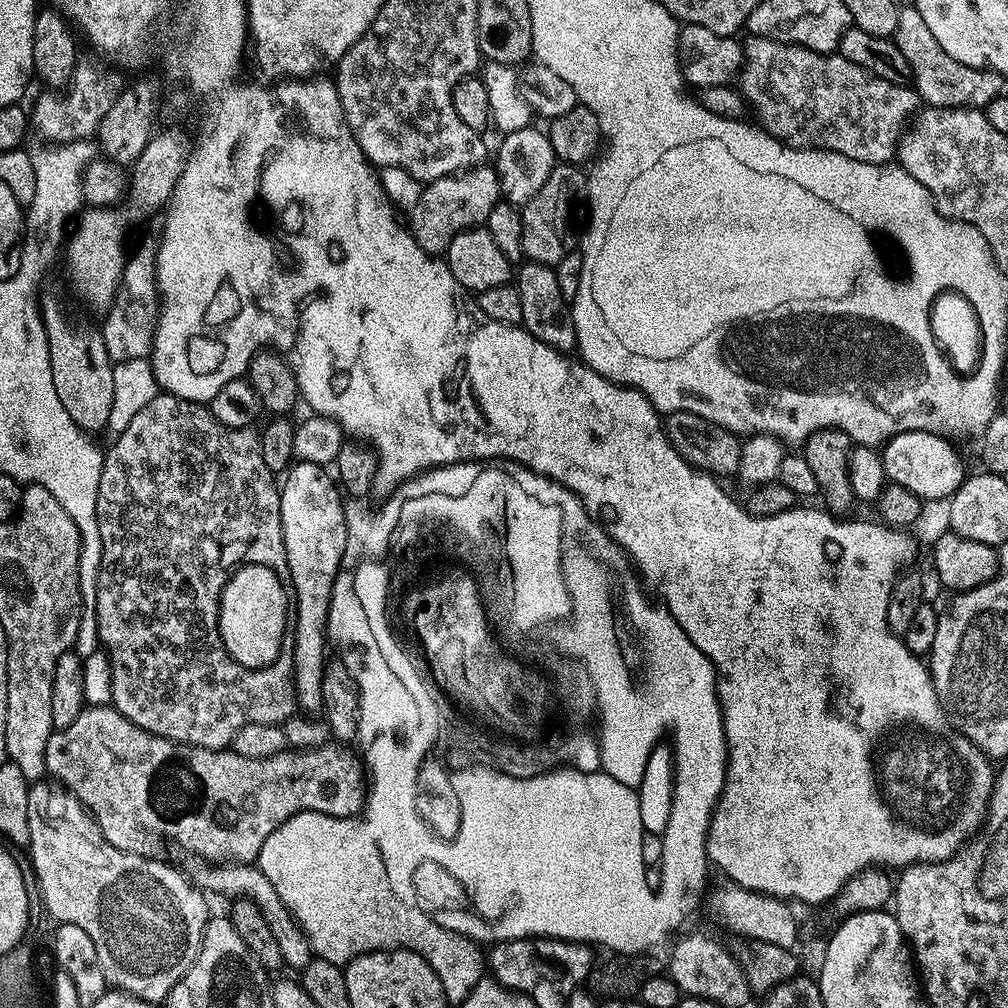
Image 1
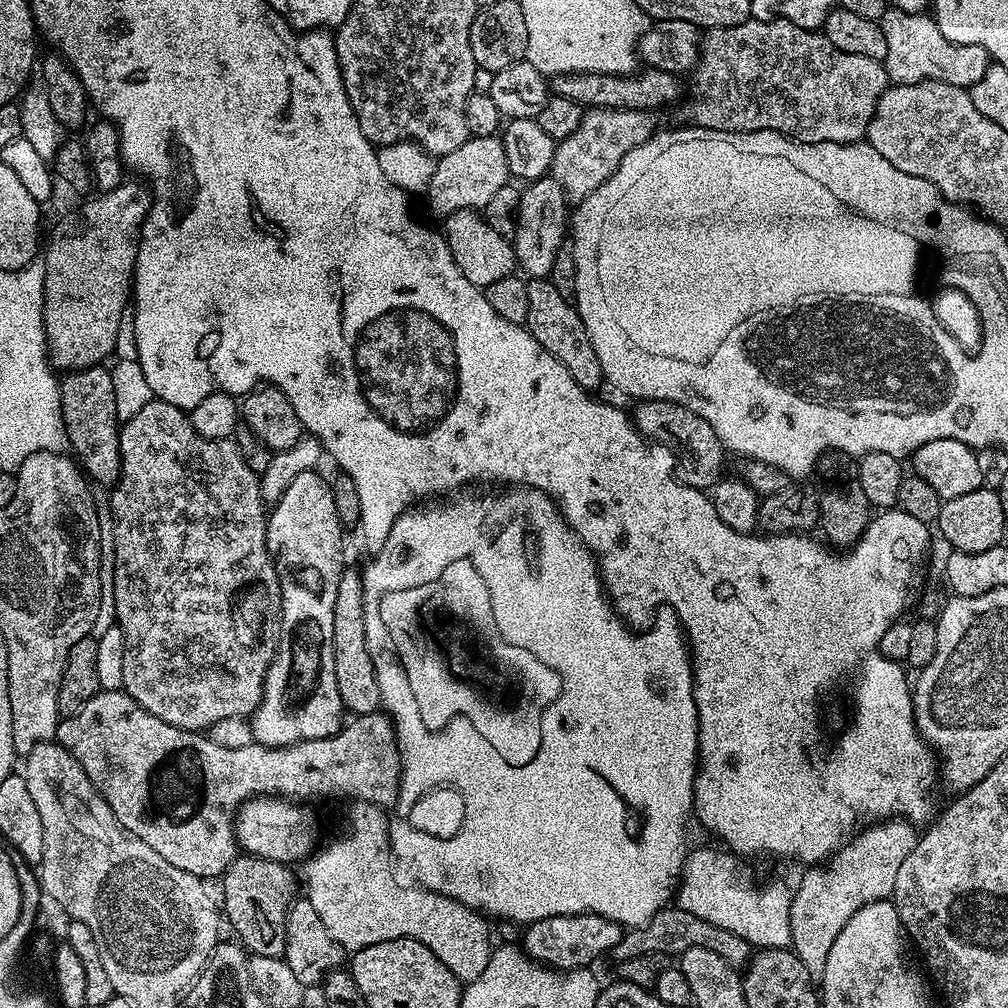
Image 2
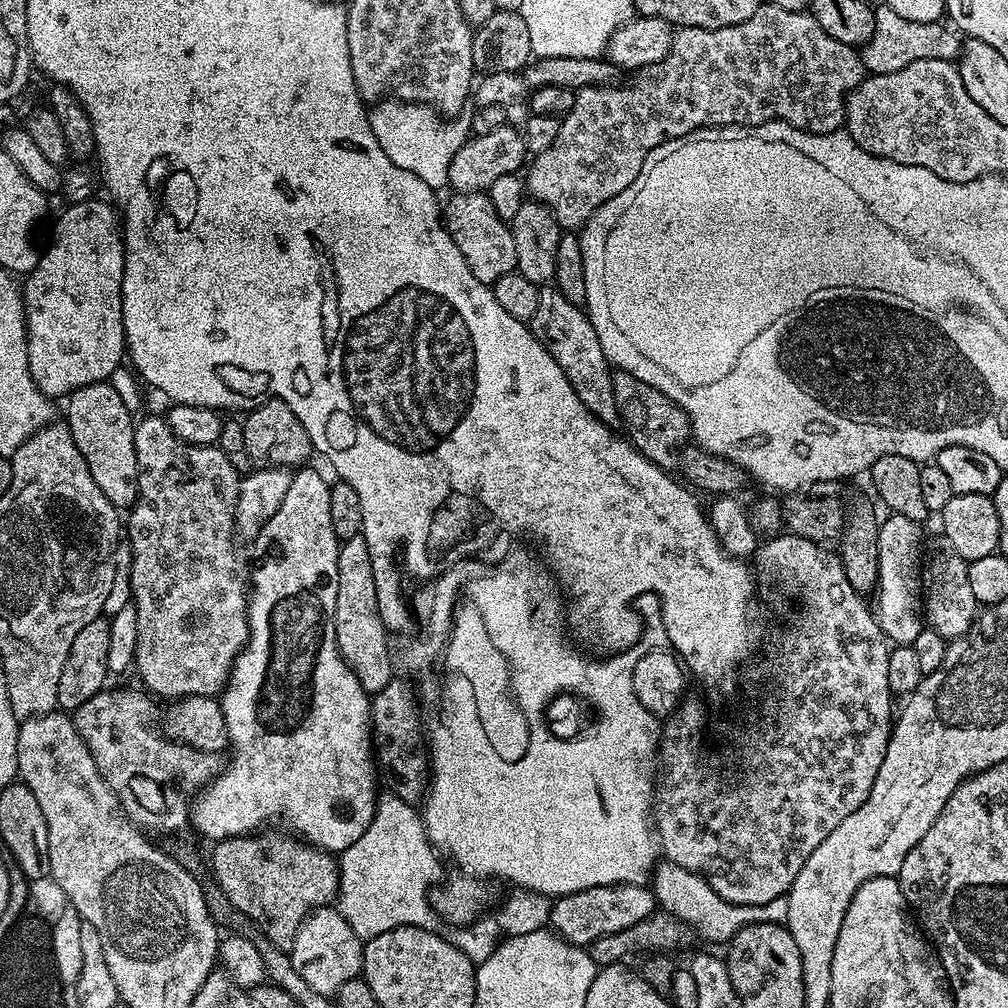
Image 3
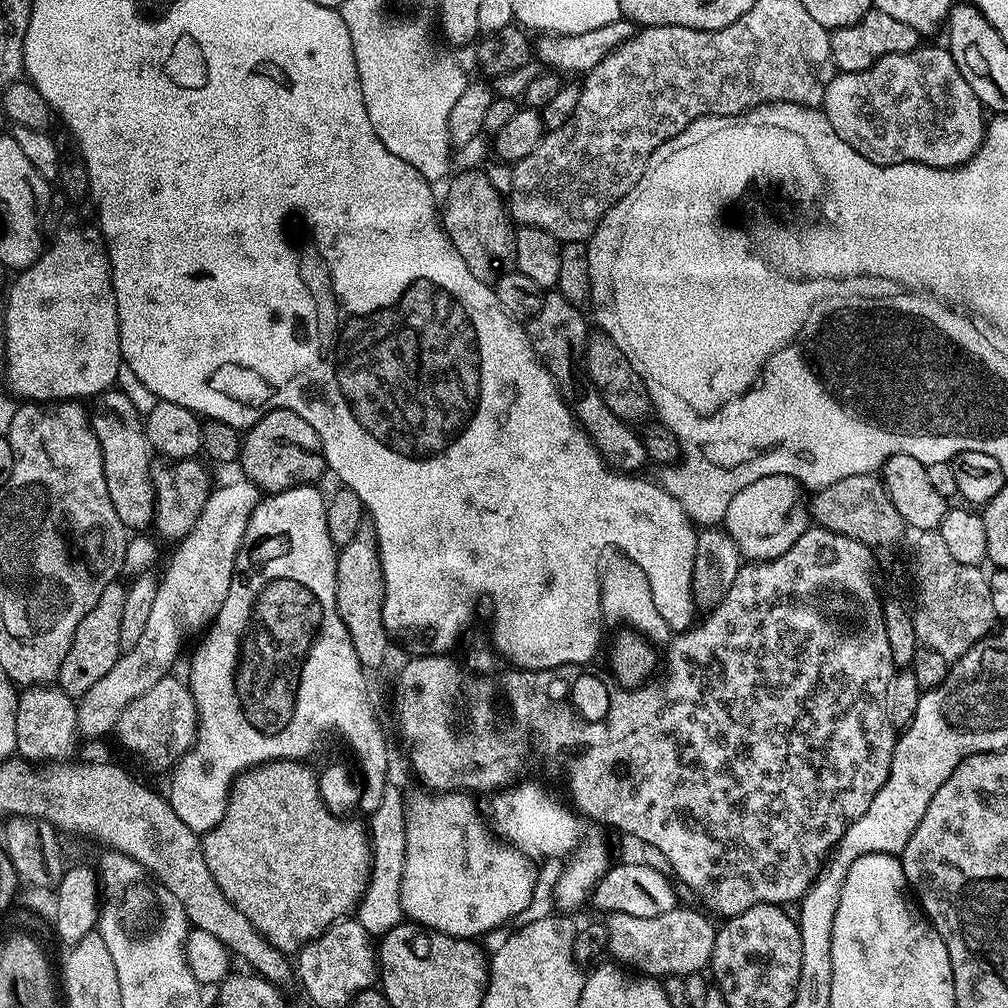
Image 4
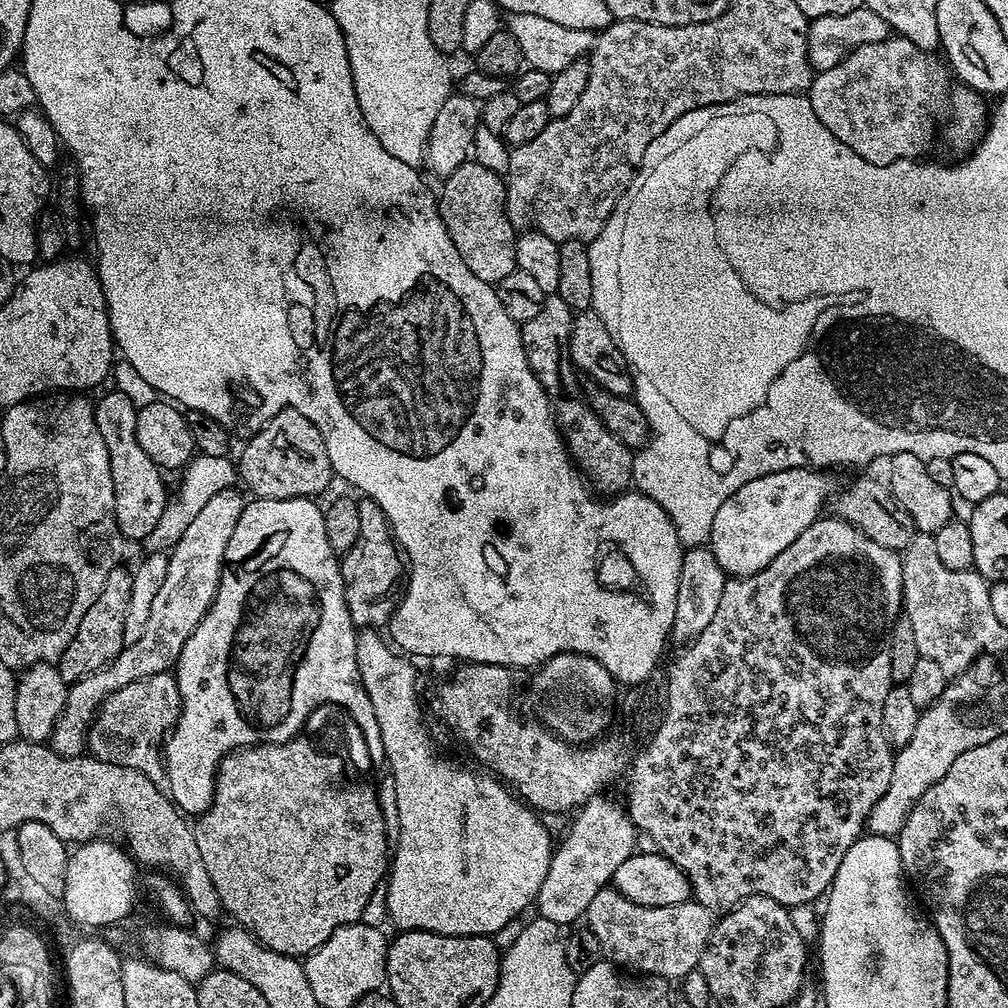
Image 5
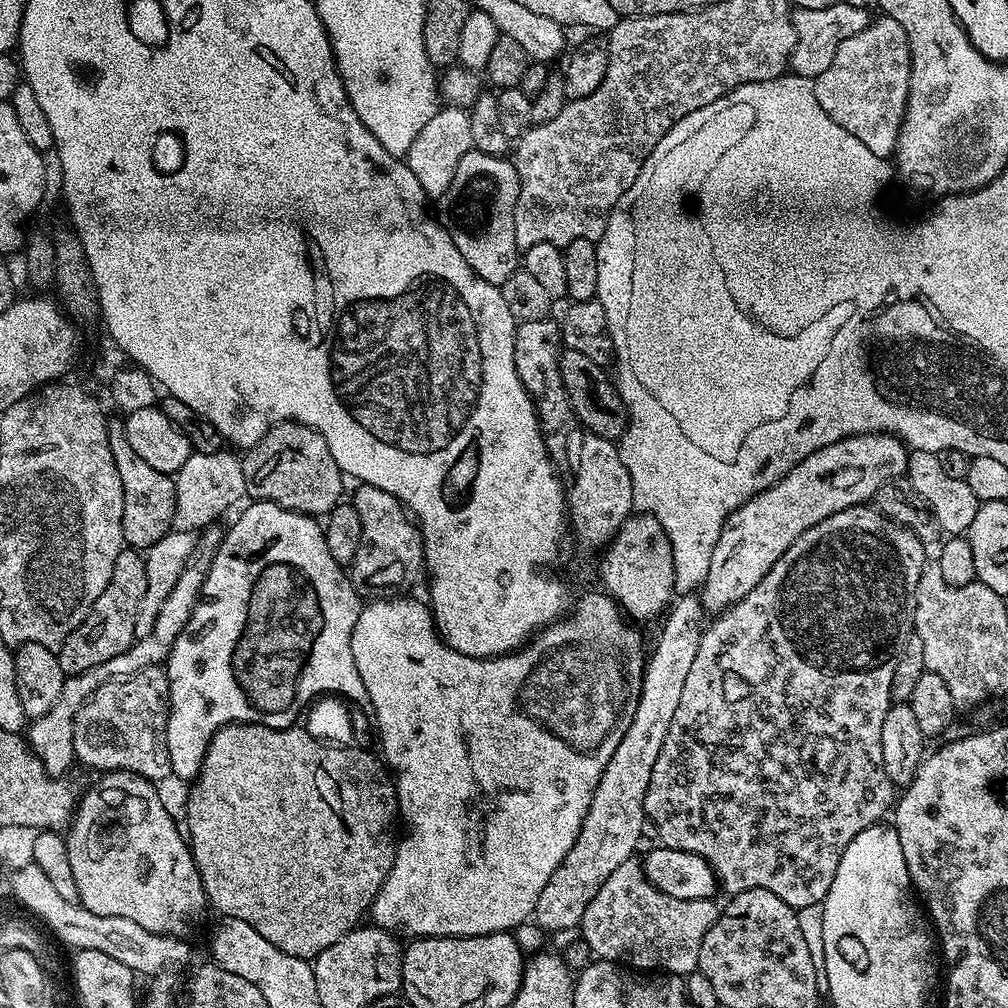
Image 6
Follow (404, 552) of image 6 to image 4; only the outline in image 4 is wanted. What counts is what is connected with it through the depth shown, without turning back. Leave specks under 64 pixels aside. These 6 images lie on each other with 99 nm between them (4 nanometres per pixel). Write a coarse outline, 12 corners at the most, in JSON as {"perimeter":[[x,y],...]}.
{"perimeter":[[365,518],[336,557],[336,605],[365,669],[380,668],[384,575]]}

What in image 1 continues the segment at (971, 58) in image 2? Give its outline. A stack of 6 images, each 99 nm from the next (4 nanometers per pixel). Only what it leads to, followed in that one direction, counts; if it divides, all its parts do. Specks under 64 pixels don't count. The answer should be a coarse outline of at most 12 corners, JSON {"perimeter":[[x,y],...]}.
{"perimeter":[[914,6],[897,14],[894,43],[932,106],[967,103],[984,76],[938,46]]}

